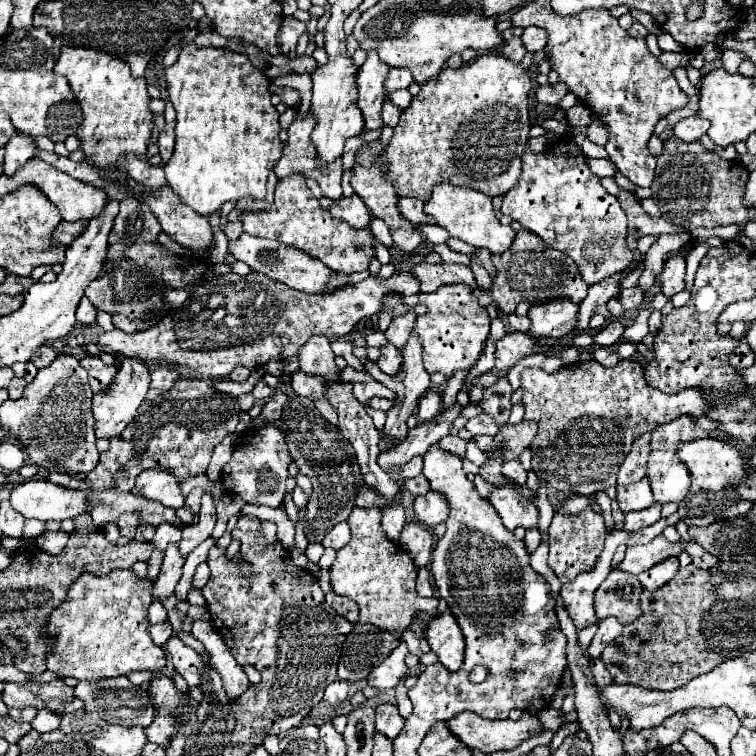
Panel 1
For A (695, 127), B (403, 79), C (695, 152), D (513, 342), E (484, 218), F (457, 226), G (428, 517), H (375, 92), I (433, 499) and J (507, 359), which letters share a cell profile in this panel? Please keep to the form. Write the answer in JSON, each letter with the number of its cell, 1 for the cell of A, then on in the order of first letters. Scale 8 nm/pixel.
{"A":1,"B":2,"C":3,"D":4,"E":5,"F":5,"G":6,"H":7,"I":6,"J":4}

